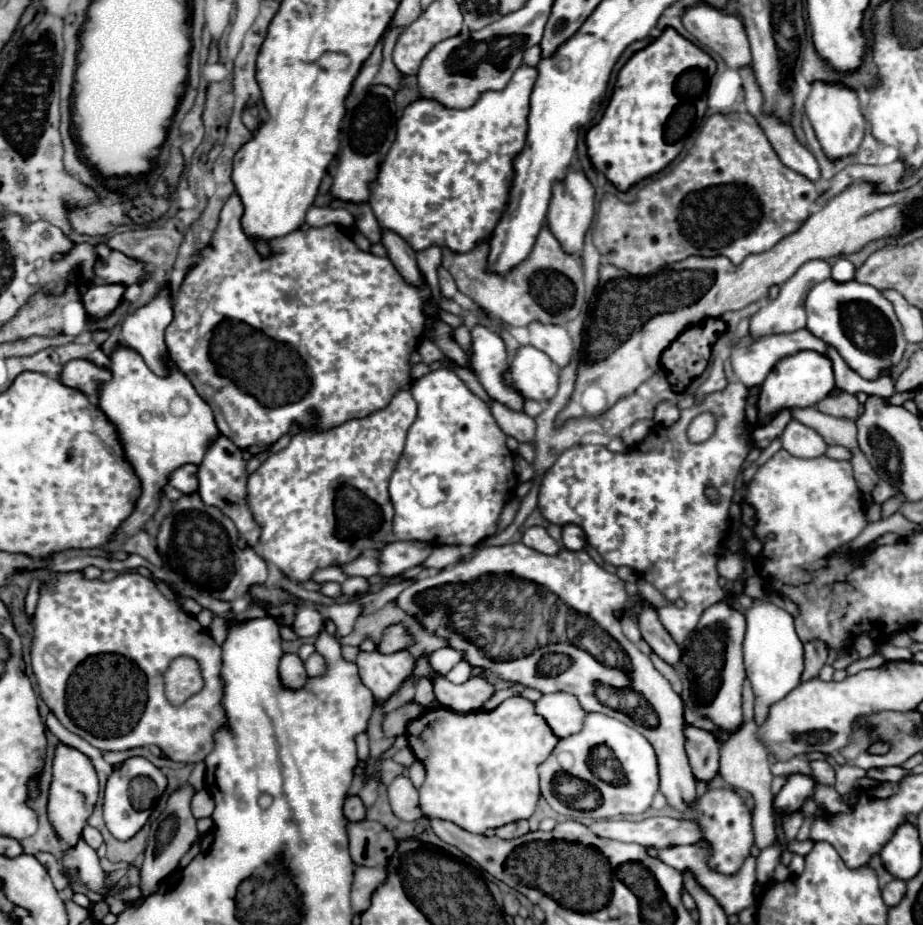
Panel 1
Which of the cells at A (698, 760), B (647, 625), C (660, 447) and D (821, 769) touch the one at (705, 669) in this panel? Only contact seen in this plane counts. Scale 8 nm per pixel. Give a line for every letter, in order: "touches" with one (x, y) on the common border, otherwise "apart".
A: touches (716, 738)
B: touches (681, 655)
C: touches (698, 621)
D: apart

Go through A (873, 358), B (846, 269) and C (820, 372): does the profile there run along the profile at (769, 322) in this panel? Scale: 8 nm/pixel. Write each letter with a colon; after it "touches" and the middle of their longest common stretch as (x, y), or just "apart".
A: touches (806, 297)
B: touches (831, 270)
C: apart

